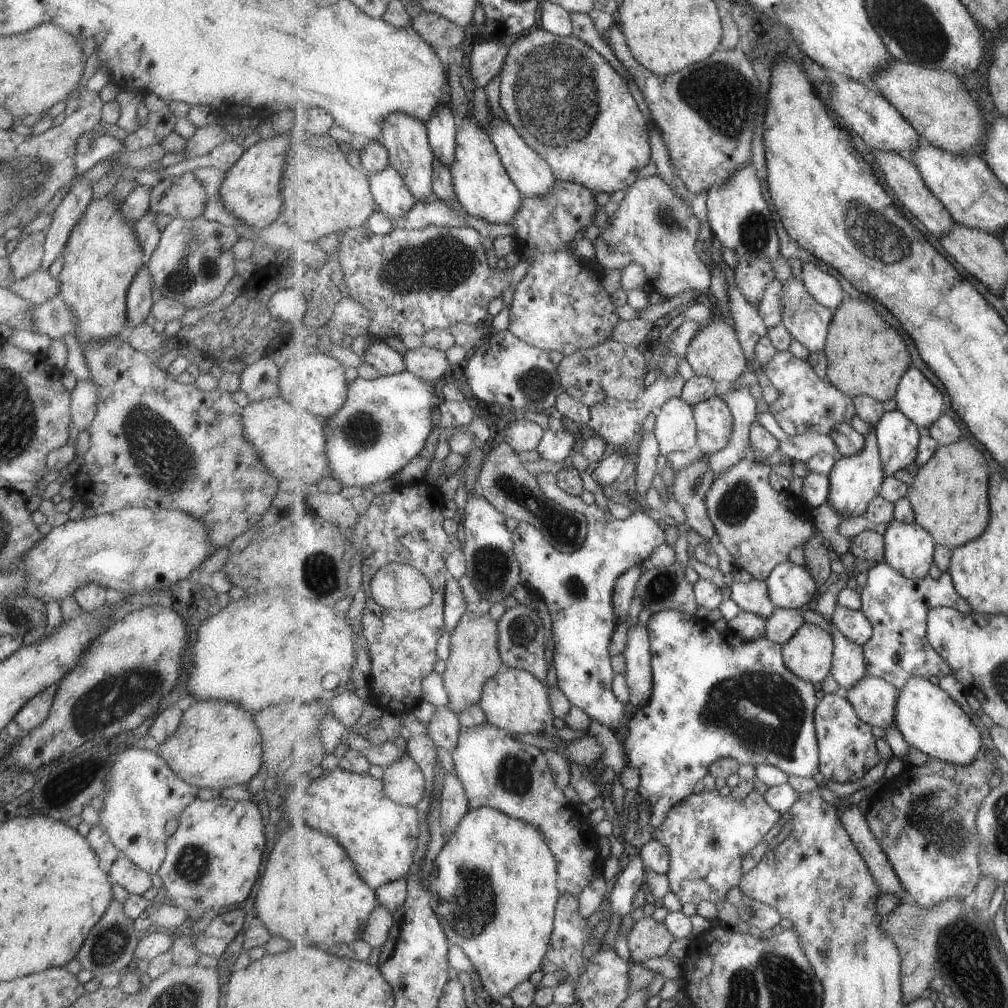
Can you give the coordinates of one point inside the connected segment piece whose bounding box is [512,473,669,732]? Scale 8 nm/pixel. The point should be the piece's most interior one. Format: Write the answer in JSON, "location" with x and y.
{"location":[578,586]}

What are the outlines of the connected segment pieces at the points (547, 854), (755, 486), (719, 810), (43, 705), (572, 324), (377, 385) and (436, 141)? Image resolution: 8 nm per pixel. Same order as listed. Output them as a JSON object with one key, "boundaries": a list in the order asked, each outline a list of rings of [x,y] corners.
{"boundaries":[[[[480,806],[470,810],[445,844],[437,862],[455,862],[459,880],[449,900],[439,900],[436,909],[451,943],[458,944],[472,960],[484,988],[493,999],[507,996],[517,984],[540,970],[552,942],[556,908],[560,902],[557,888],[557,860],[541,830],[498,808]]],[[[749,447],[745,456],[742,456],[734,467],[714,479],[706,498],[708,513],[720,537],[720,542],[728,548],[738,567],[746,569],[755,579],[761,580],[765,580],[780,562],[789,561],[790,552],[795,547],[803,547],[812,539],[812,536],[822,536],[811,517],[811,510],[807,508],[801,496],[795,496],[787,490],[777,491],[769,484],[769,474],[773,466],[761,461],[767,457],[768,454],[765,452]]],[[[698,788],[697,792],[671,808],[665,822],[654,832],[654,838],[665,844],[671,855],[670,871],[667,874],[670,890],[681,902],[692,902],[695,905],[723,900],[727,892],[731,888],[738,888],[743,880],[745,875],[741,872],[741,866],[745,856],[753,852],[779,820],[781,813],[757,790],[751,791],[742,801],[736,801],[730,796],[721,796],[717,789],[708,791]]],[[[52,684],[41,692],[37,692],[13,715],[12,720],[15,721],[21,732],[31,730],[41,724],[42,720],[45,720],[56,688],[57,685]]],[[[557,179],[556,187],[546,197],[523,196],[520,211],[515,219],[511,219],[510,226],[516,230],[514,238],[518,246],[517,253],[521,260],[528,261],[530,265],[525,278],[515,286],[514,303],[509,310],[508,329],[530,345],[549,352],[556,350],[566,357],[615,339],[615,327],[621,319],[615,314],[616,306],[611,298],[612,294],[601,285],[602,271],[594,270],[591,262],[580,259],[569,248],[571,243],[582,239],[585,230],[593,225],[599,205],[596,193],[584,184]]],[[[405,370],[376,379],[358,376],[350,382],[345,404],[332,418],[323,420],[329,464],[342,486],[365,488],[390,479],[423,450],[436,426],[431,420],[433,408],[444,399],[437,398],[433,386],[425,381]]],[[[449,105],[441,107],[435,115],[426,122],[430,143],[436,156],[446,165],[452,166],[457,146],[458,126],[455,124],[455,116],[449,109]]]]}

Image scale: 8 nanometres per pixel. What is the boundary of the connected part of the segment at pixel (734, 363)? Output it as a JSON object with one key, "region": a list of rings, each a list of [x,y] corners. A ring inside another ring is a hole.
{"region":[[[714,317],[699,329],[699,332],[692,338],[687,351],[687,361],[697,375],[705,375],[715,380],[726,380],[732,383],[743,372],[747,364],[747,356],[743,352],[743,346],[737,338],[737,332],[733,325],[725,322],[723,317]]]}

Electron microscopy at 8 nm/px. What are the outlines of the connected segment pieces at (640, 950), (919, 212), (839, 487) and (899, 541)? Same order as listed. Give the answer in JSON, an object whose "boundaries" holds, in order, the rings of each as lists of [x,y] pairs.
{"boundaries":[[[[641,917],[627,936],[627,945],[635,962],[642,963],[655,956],[668,956],[676,939],[666,922],[658,922],[652,917]]],[[[872,149],[871,154],[875,162],[879,164],[886,182],[890,185],[894,193],[898,196],[900,203],[905,206],[916,218],[937,238],[951,232],[951,229],[957,224],[949,209],[944,206],[942,200],[939,200],[933,191],[925,182],[919,167],[910,157],[893,151],[882,151]]],[[[875,426],[866,434],[866,443],[861,452],[846,457],[839,457],[830,472],[831,490],[829,495],[830,505],[833,505],[844,518],[865,514],[872,500],[880,494],[887,478],[884,473],[884,464],[878,444]]],[[[893,519],[885,532],[886,561],[897,572],[912,579],[923,579],[936,564],[937,543],[924,526]]]]}

